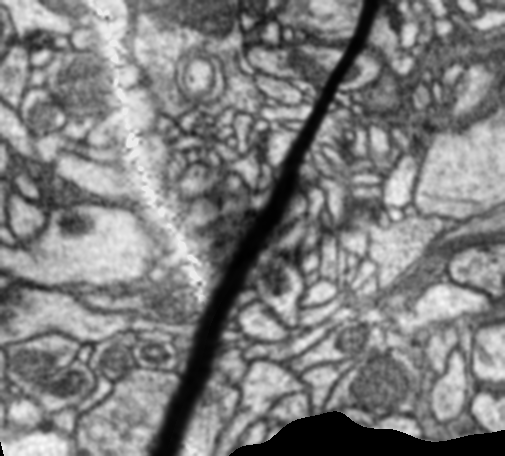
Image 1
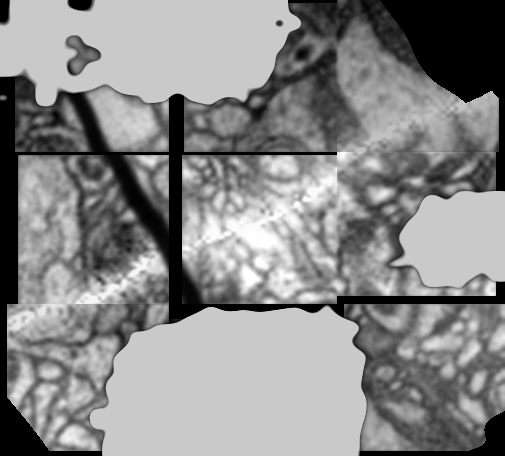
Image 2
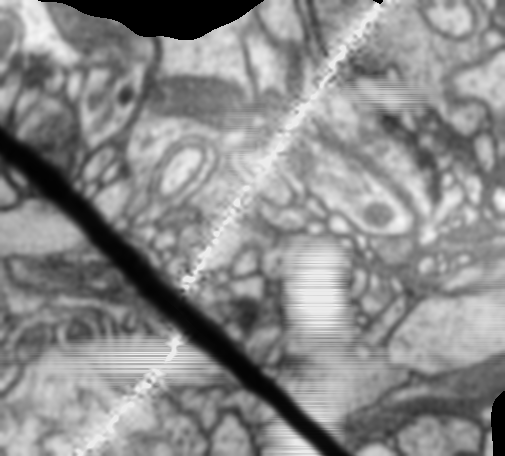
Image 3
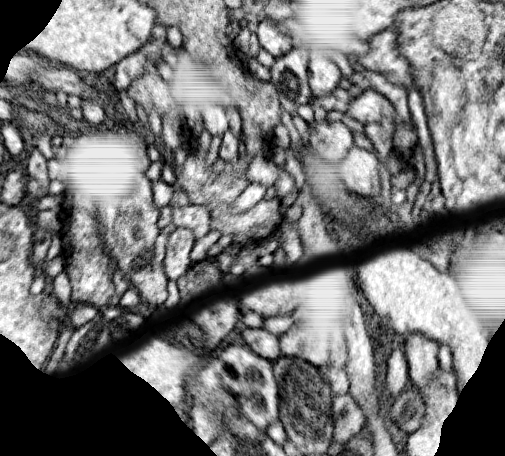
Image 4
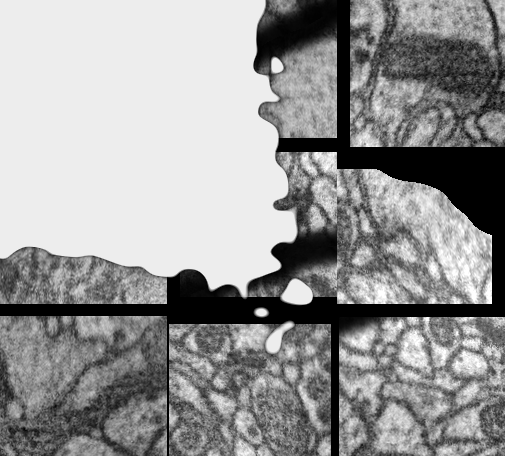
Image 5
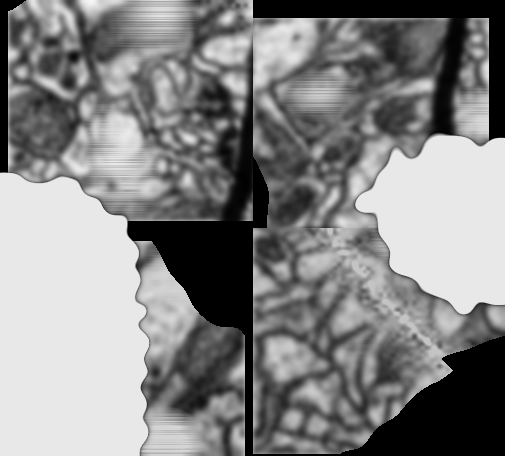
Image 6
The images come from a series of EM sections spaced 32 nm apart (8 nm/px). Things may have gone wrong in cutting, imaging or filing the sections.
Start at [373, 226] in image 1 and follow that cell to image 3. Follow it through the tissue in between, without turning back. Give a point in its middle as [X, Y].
[348, 385]

